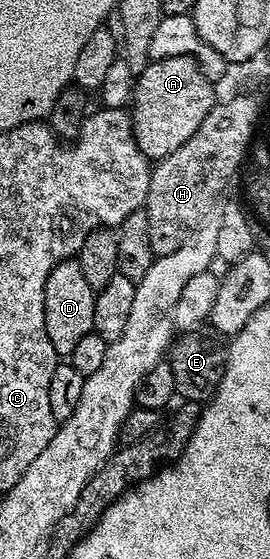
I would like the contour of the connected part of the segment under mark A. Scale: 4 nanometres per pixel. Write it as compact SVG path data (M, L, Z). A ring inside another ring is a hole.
M171 56L169 59L149 60L147 66L133 80L132 100L129 116L132 119L132 134L139 150L150 161L159 161L174 153L180 145L188 141L202 123L206 114L216 102L213 84L200 72L195 58L190 56Z

